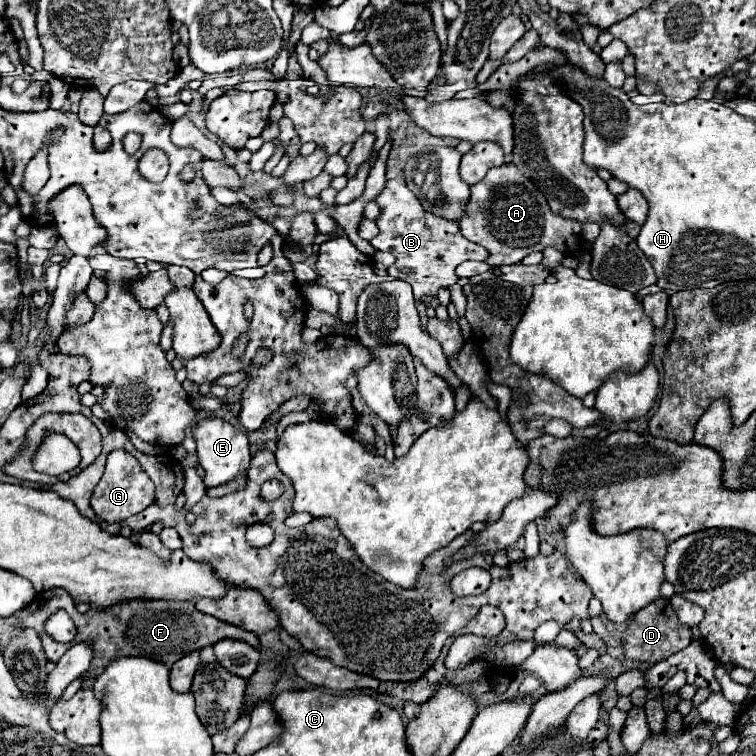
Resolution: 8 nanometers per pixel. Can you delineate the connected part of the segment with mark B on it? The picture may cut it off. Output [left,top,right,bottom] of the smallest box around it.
[371,172,487,300]

